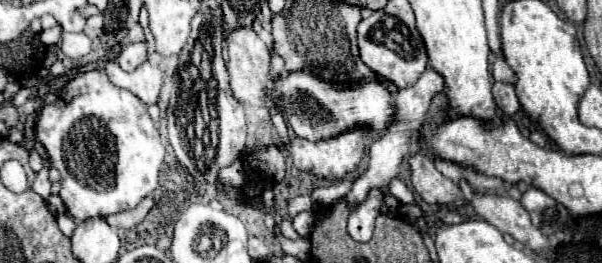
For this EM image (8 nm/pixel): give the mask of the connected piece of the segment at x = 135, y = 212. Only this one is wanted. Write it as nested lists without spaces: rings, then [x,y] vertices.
[[[147,196],[147,198],[143,198],[143,202],[137,208],[117,212],[113,216],[107,216],[105,220],[113,228],[133,228],[133,226],[137,226],[147,216],[147,212],[151,210],[151,206],[153,206],[153,198]]]

